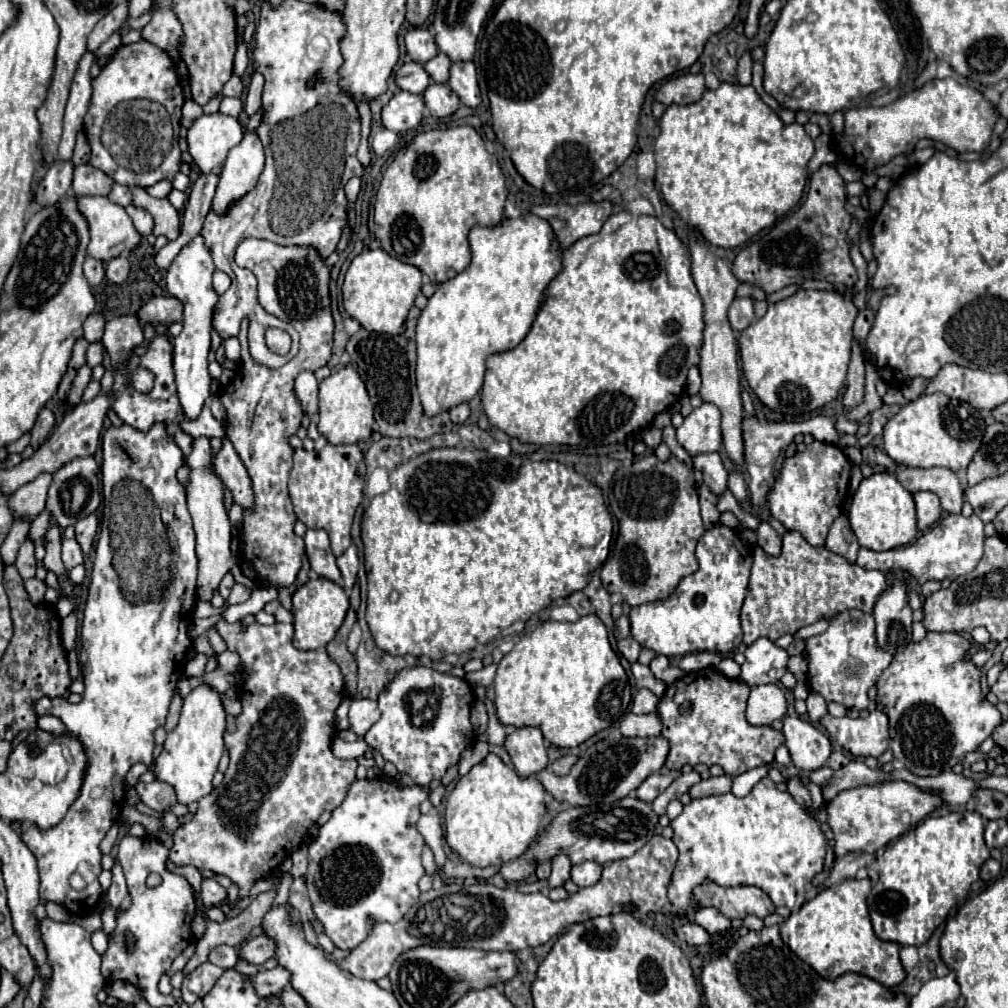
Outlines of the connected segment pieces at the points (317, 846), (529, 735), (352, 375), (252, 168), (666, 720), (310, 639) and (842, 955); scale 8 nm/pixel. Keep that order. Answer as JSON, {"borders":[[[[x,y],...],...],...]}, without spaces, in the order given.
{"borders":[[[[356,780],[346,800],[332,812],[332,818],[320,826],[316,840],[310,844],[308,852],[308,874],[306,886],[310,890],[312,908],[316,920],[324,926],[326,936],[342,950],[356,948],[370,932],[372,922],[398,922],[420,896],[418,880],[426,874],[420,864],[420,854],[424,846],[422,834],[416,830],[420,818],[420,802],[428,798],[422,786],[404,788],[390,780]]],[[[538,728],[514,730],[506,738],[504,748],[508,750],[520,778],[536,776],[548,764],[548,754],[544,748],[544,736]]],[[[352,366],[332,372],[320,382],[320,434],[334,446],[338,444],[358,444],[368,440],[374,424],[374,406],[368,398],[366,386]]],[[[244,132],[238,146],[228,152],[228,158],[220,172],[220,182],[212,200],[212,210],[216,214],[226,214],[226,210],[244,198],[258,182],[264,168],[264,150],[254,132]]],[[[714,666],[702,668],[700,672],[688,674],[680,678],[678,682],[672,682],[670,686],[666,686],[666,692],[658,706],[658,718],[662,722],[662,736],[670,742],[670,754],[664,766],[668,770],[680,770],[684,764],[690,764],[690,766],[696,766],[700,762],[706,766],[718,764],[724,768],[726,776],[734,778],[750,768],[772,764],[776,748],[784,742],[784,734],[770,726],[752,726],[746,720],[748,694],[750,694],[750,688],[744,682],[726,678]]],[[[316,578],[308,580],[304,586],[300,586],[292,596],[292,614],[294,614],[294,646],[300,650],[316,650],[320,646],[326,646],[338,632],[338,628],[344,622],[346,610],[348,610],[348,596],[332,580]]],[[[844,880],[838,886],[830,886],[806,902],[798,912],[792,912],[790,918],[780,926],[782,940],[790,950],[808,962],[820,976],[836,978],[844,972],[854,972],[868,976],[888,988],[898,986],[906,972],[900,964],[896,942],[882,942],[872,932],[866,896],[870,894],[870,880]]]]}

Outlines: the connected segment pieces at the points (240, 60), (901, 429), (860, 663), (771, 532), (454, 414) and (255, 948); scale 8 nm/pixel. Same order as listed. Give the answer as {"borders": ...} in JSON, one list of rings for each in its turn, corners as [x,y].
{"borders":[[[[240,42],[234,58],[234,74],[236,76],[243,76],[246,68],[248,68],[248,62],[250,62],[250,58],[248,58],[248,46],[244,42]]],[[[926,394],[902,406],[900,412],[888,420],[882,446],[898,464],[914,468],[942,466],[956,472],[968,468],[982,444],[984,430],[986,424],[980,410],[972,408],[968,402],[948,398],[946,394]]],[[[846,610],[832,616],[826,632],[806,640],[806,656],[810,688],[822,694],[826,702],[840,702],[852,710],[864,710],[868,706],[868,690],[892,662],[892,654],[876,642],[874,616],[862,610]]],[[[760,522],[756,534],[758,534],[758,546],[762,550],[766,550],[766,554],[770,554],[770,556],[778,556],[780,554],[782,540],[780,540],[776,530],[768,522]]],[[[464,402],[464,404],[458,404],[458,406],[450,408],[448,414],[450,414],[452,424],[454,424],[454,426],[460,426],[460,424],[466,422],[466,418],[468,418],[468,414],[470,414],[470,408],[468,408],[468,404]]],[[[260,934],[248,944],[240,946],[240,958],[244,958],[248,964],[262,964],[272,956],[274,956],[274,940],[266,934]]]]}

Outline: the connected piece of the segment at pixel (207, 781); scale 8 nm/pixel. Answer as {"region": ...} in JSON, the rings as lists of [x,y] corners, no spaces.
{"region":[[[200,684],[184,698],[180,722],[172,732],[168,732],[168,738],[164,742],[164,754],[156,758],[154,766],[156,778],[174,786],[178,802],[190,804],[214,790],[212,778],[224,752],[226,716],[228,712],[222,704],[222,696],[210,684]]]}

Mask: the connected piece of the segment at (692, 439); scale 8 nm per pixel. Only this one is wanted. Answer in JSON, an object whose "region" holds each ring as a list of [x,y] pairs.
{"region":[[[702,404],[684,418],[684,424],[676,428],[676,436],[690,456],[718,452],[722,446],[720,410],[714,404]]]}

